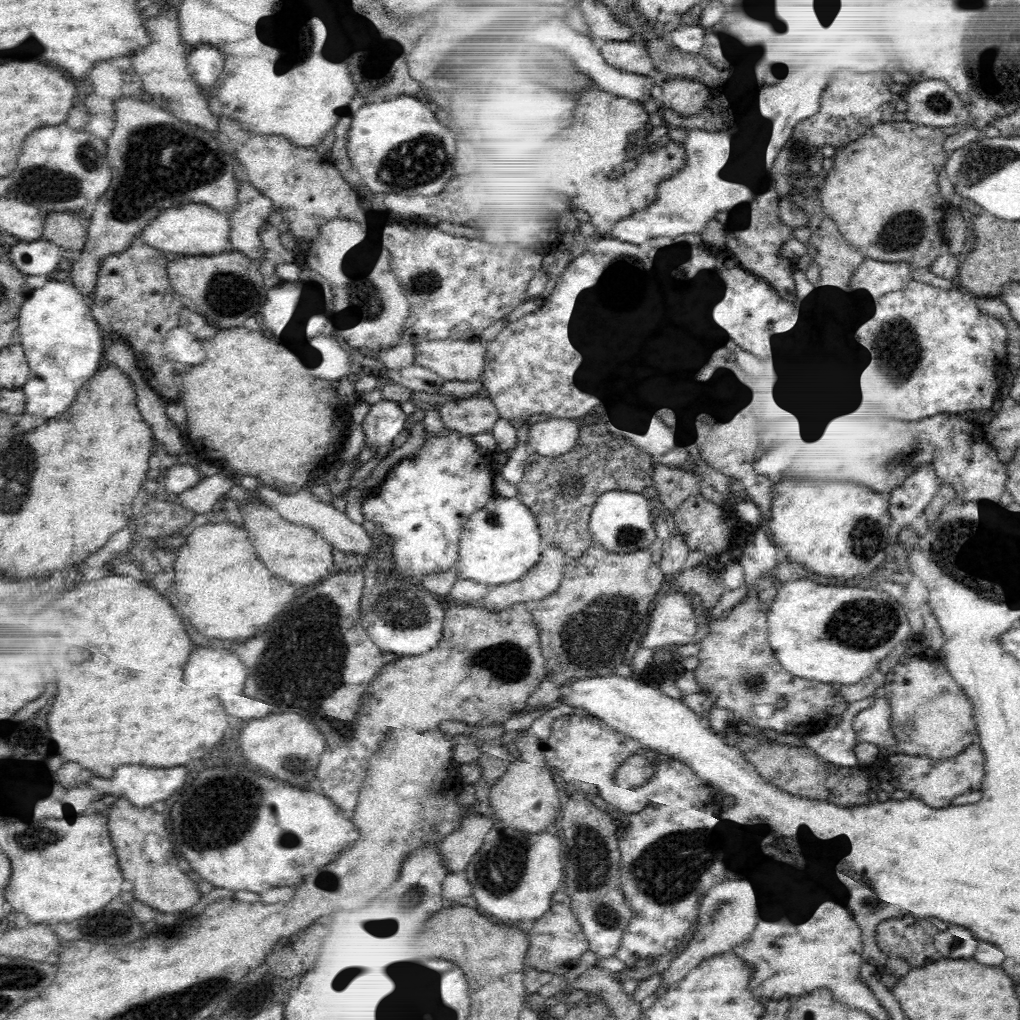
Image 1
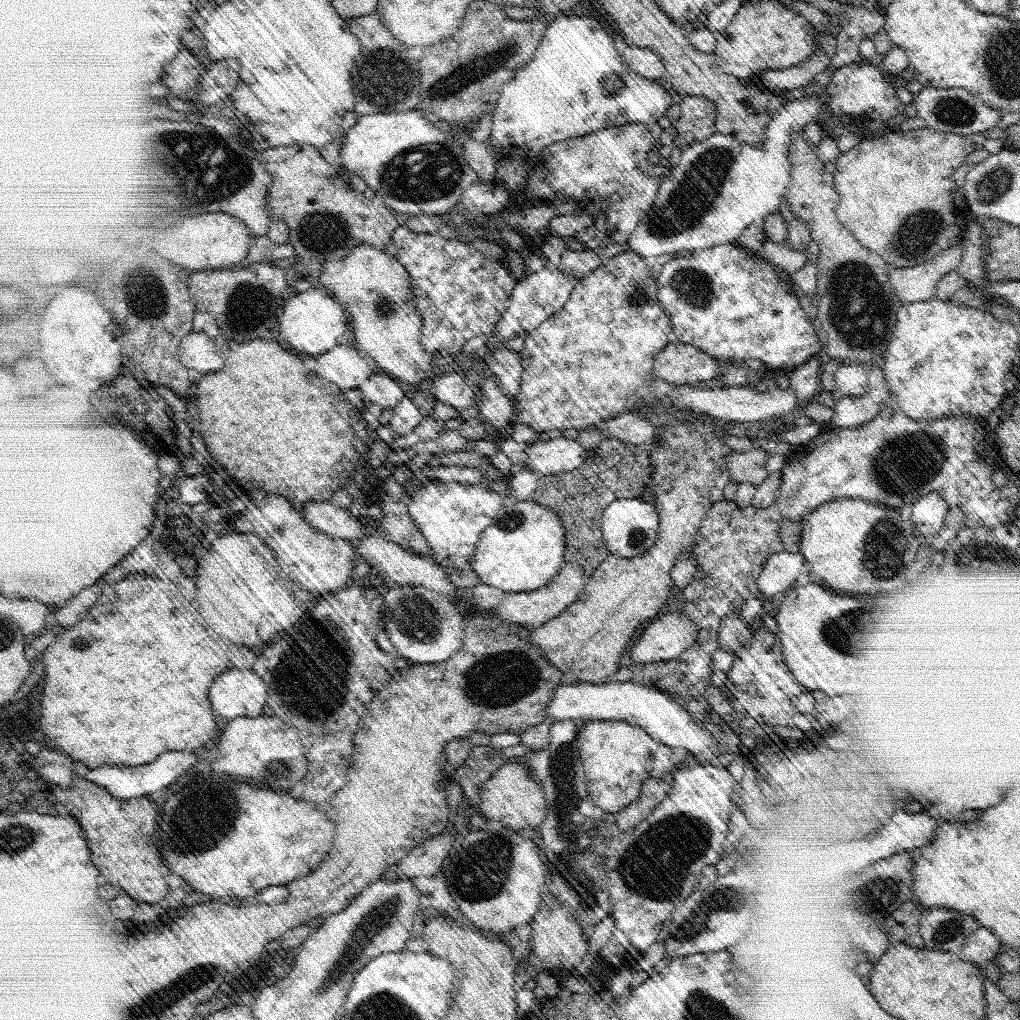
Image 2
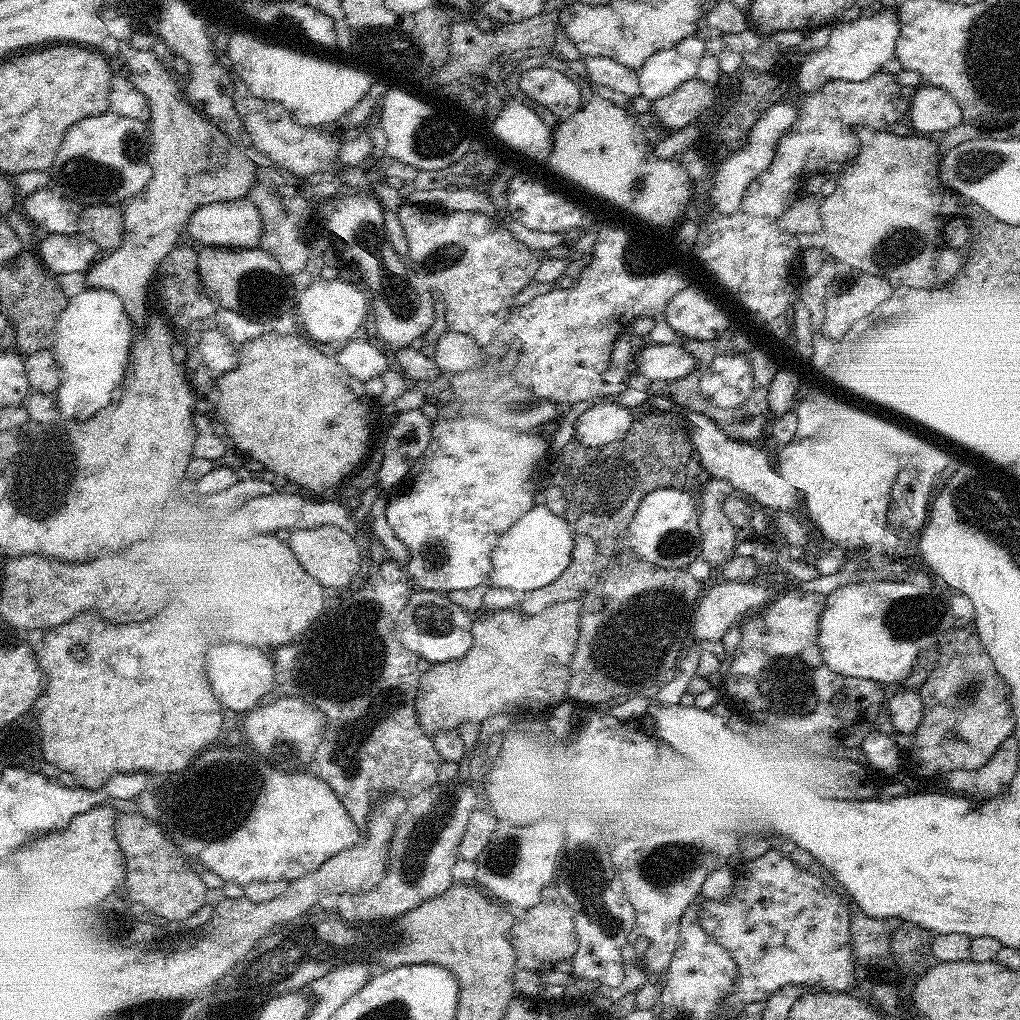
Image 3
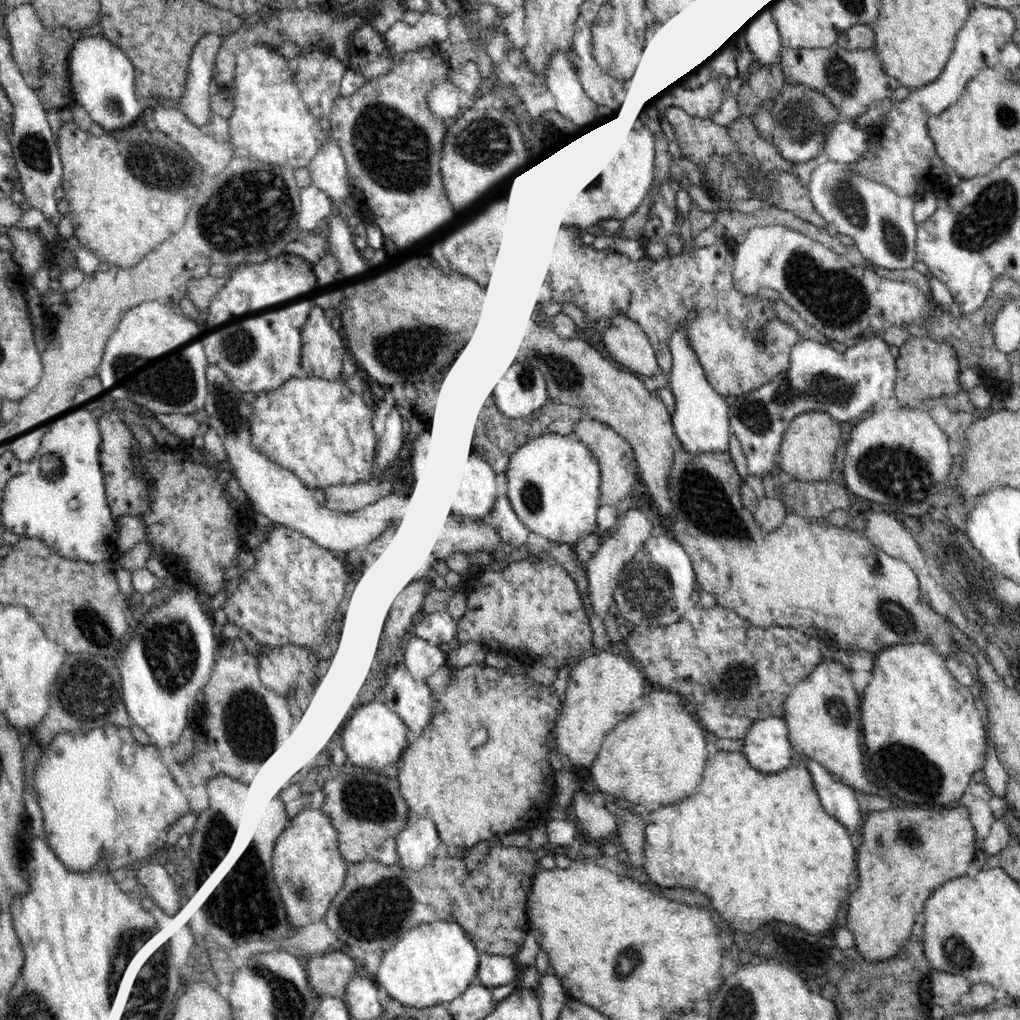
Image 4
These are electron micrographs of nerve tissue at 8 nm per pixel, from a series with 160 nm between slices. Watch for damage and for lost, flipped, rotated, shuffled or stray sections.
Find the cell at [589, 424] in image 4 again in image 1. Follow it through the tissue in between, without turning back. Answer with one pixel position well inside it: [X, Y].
[544, 579]

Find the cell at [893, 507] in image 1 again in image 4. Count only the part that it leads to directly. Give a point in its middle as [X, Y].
[445, 100]

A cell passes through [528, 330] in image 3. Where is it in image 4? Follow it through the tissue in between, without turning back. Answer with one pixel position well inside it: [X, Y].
[325, 433]

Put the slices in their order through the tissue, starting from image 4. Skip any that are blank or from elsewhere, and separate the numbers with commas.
4, 2, 1, 3

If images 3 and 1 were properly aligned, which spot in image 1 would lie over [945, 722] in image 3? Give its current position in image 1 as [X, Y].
[906, 723]

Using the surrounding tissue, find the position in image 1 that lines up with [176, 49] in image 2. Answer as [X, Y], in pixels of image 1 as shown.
[159, 43]

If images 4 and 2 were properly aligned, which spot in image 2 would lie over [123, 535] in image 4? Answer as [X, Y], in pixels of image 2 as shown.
[525, 149]

